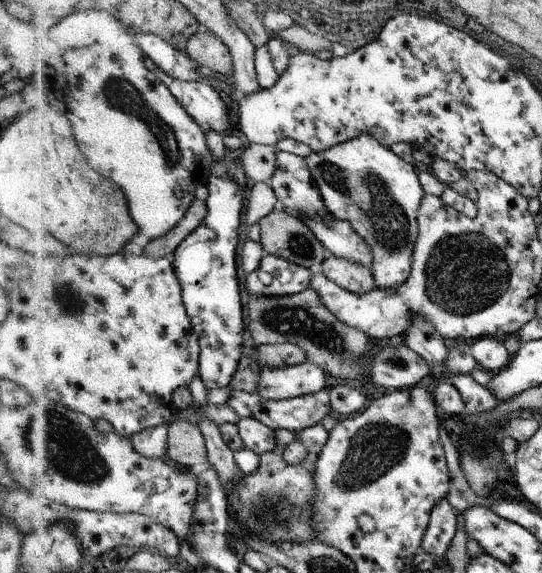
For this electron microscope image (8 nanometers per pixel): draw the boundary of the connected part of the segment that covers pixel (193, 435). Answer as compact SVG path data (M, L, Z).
M183 419L170 426L169 456L191 468L206 467L210 463L210 457L203 429Z

